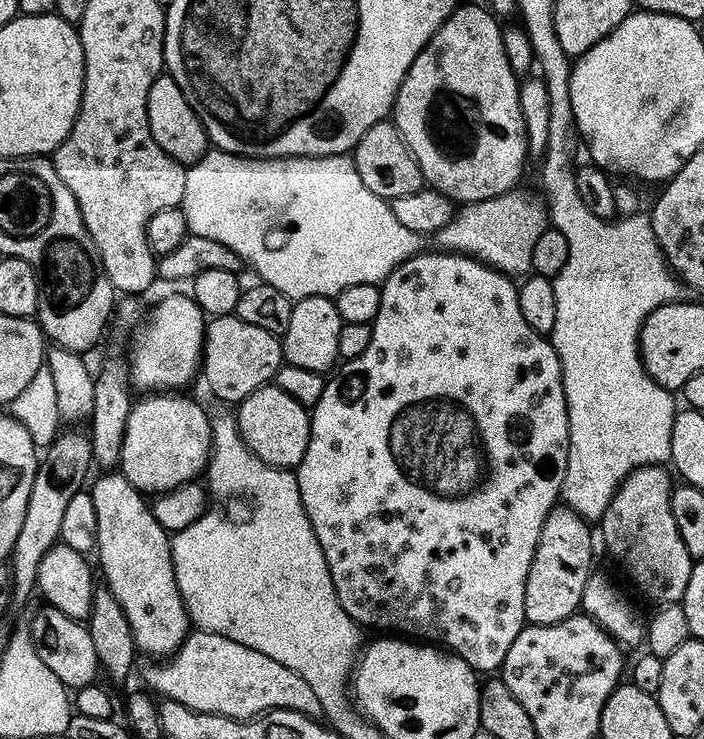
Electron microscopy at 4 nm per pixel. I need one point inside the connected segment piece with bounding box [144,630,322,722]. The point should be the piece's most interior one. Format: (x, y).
(209, 673)

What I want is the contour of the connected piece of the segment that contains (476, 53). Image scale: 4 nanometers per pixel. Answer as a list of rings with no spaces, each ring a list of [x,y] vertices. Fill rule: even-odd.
[[[461,3],[455,10],[449,14],[447,22],[439,28],[430,38],[427,46],[420,51],[418,58],[410,66],[406,78],[396,95],[396,101],[390,113],[390,119],[395,124],[397,130],[402,134],[408,149],[414,154],[418,166],[422,170],[424,179],[429,189],[436,189],[442,195],[446,195],[453,202],[459,202],[461,205],[473,204],[486,198],[501,196],[507,192],[513,191],[520,180],[520,175],[524,172],[524,163],[530,160],[527,144],[527,132],[524,129],[522,116],[522,106],[519,105],[519,92],[521,81],[514,74],[510,62],[506,58],[504,49],[504,34],[502,24],[499,19],[487,7],[479,8],[476,4]]]

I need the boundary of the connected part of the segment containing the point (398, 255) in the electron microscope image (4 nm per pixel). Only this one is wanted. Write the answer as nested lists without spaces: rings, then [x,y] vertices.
[[[209,150],[209,152],[186,170],[186,194],[183,195],[181,208],[184,216],[187,218],[189,231],[200,237],[212,238],[216,242],[222,242],[230,250],[234,250],[244,261],[245,265],[253,268],[257,272],[259,279],[263,283],[274,286],[282,294],[286,294],[288,299],[295,302],[302,298],[311,296],[327,296],[334,298],[346,286],[358,286],[359,284],[379,285],[387,280],[388,275],[392,273],[402,262],[421,251],[421,237],[402,226],[398,218],[394,216],[389,201],[384,200],[374,190],[370,190],[358,178],[354,162],[347,155],[342,156],[287,156],[277,160],[258,160],[247,156],[236,156],[231,150]]]

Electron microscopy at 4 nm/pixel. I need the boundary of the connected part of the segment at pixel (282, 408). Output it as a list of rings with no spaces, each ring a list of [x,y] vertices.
[[[275,382],[254,390],[254,394],[240,401],[234,419],[242,442],[262,462],[289,470],[294,470],[302,462],[306,446],[310,442],[312,417],[309,409],[294,402],[286,390],[278,390]]]

